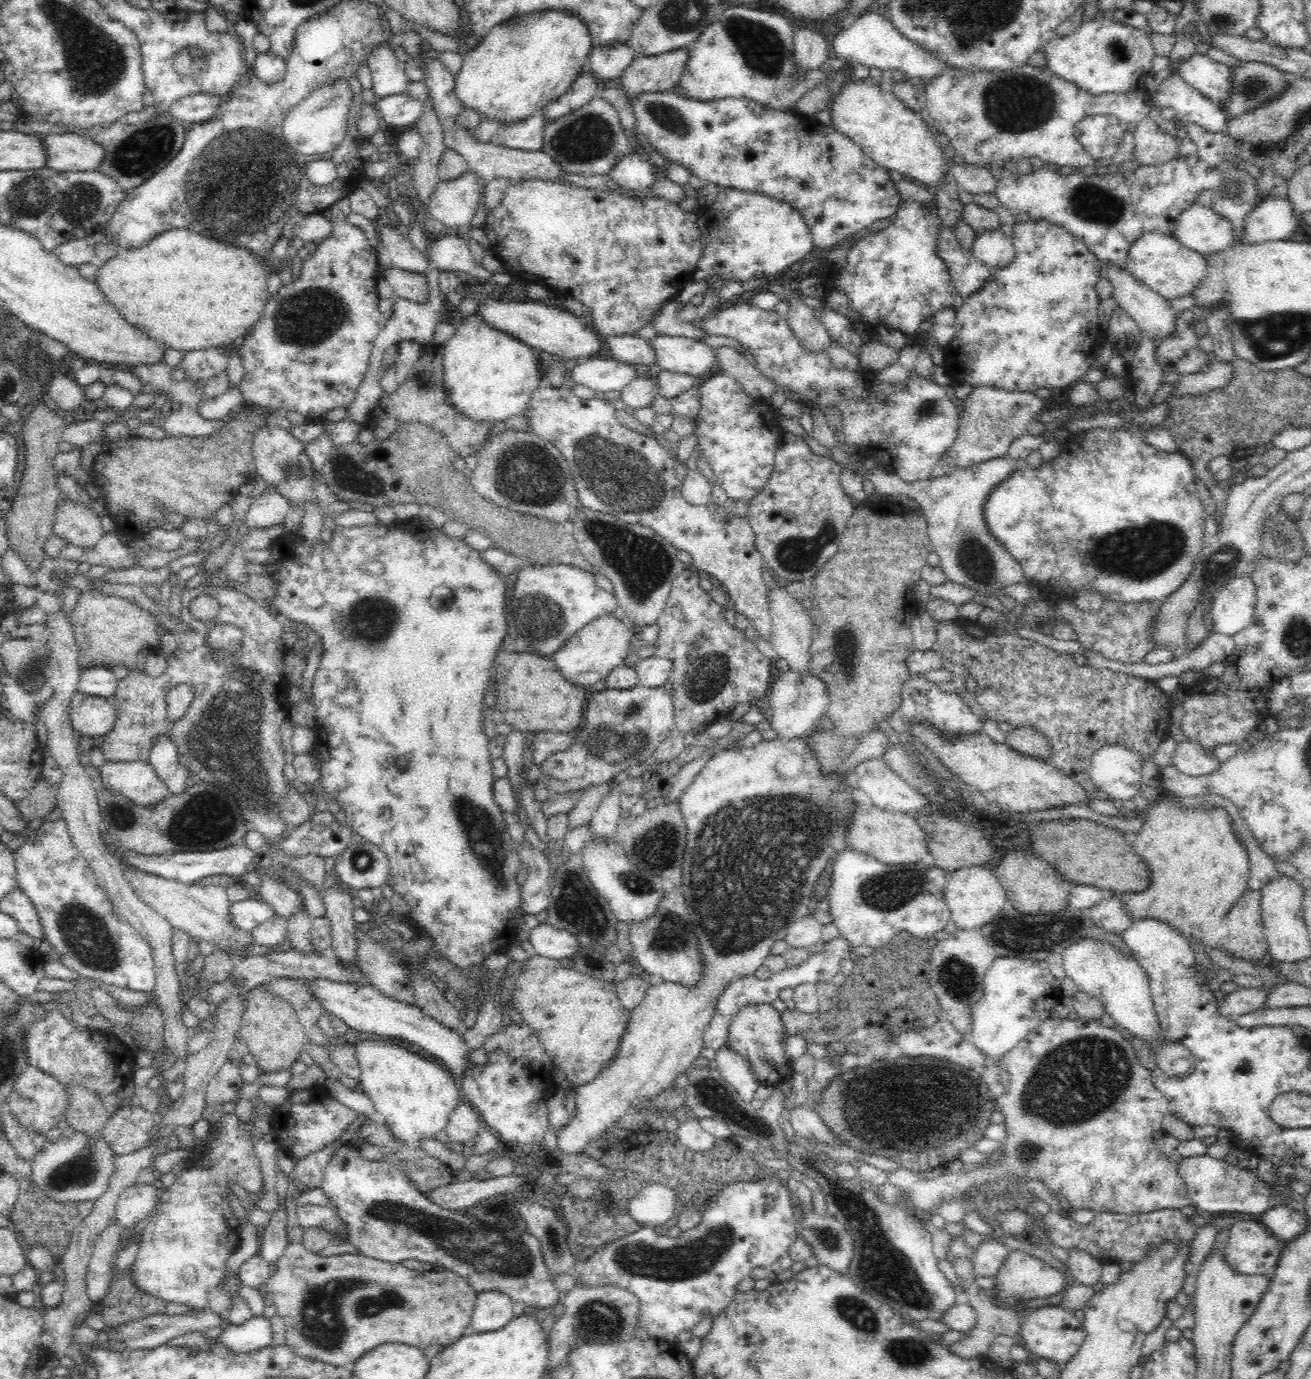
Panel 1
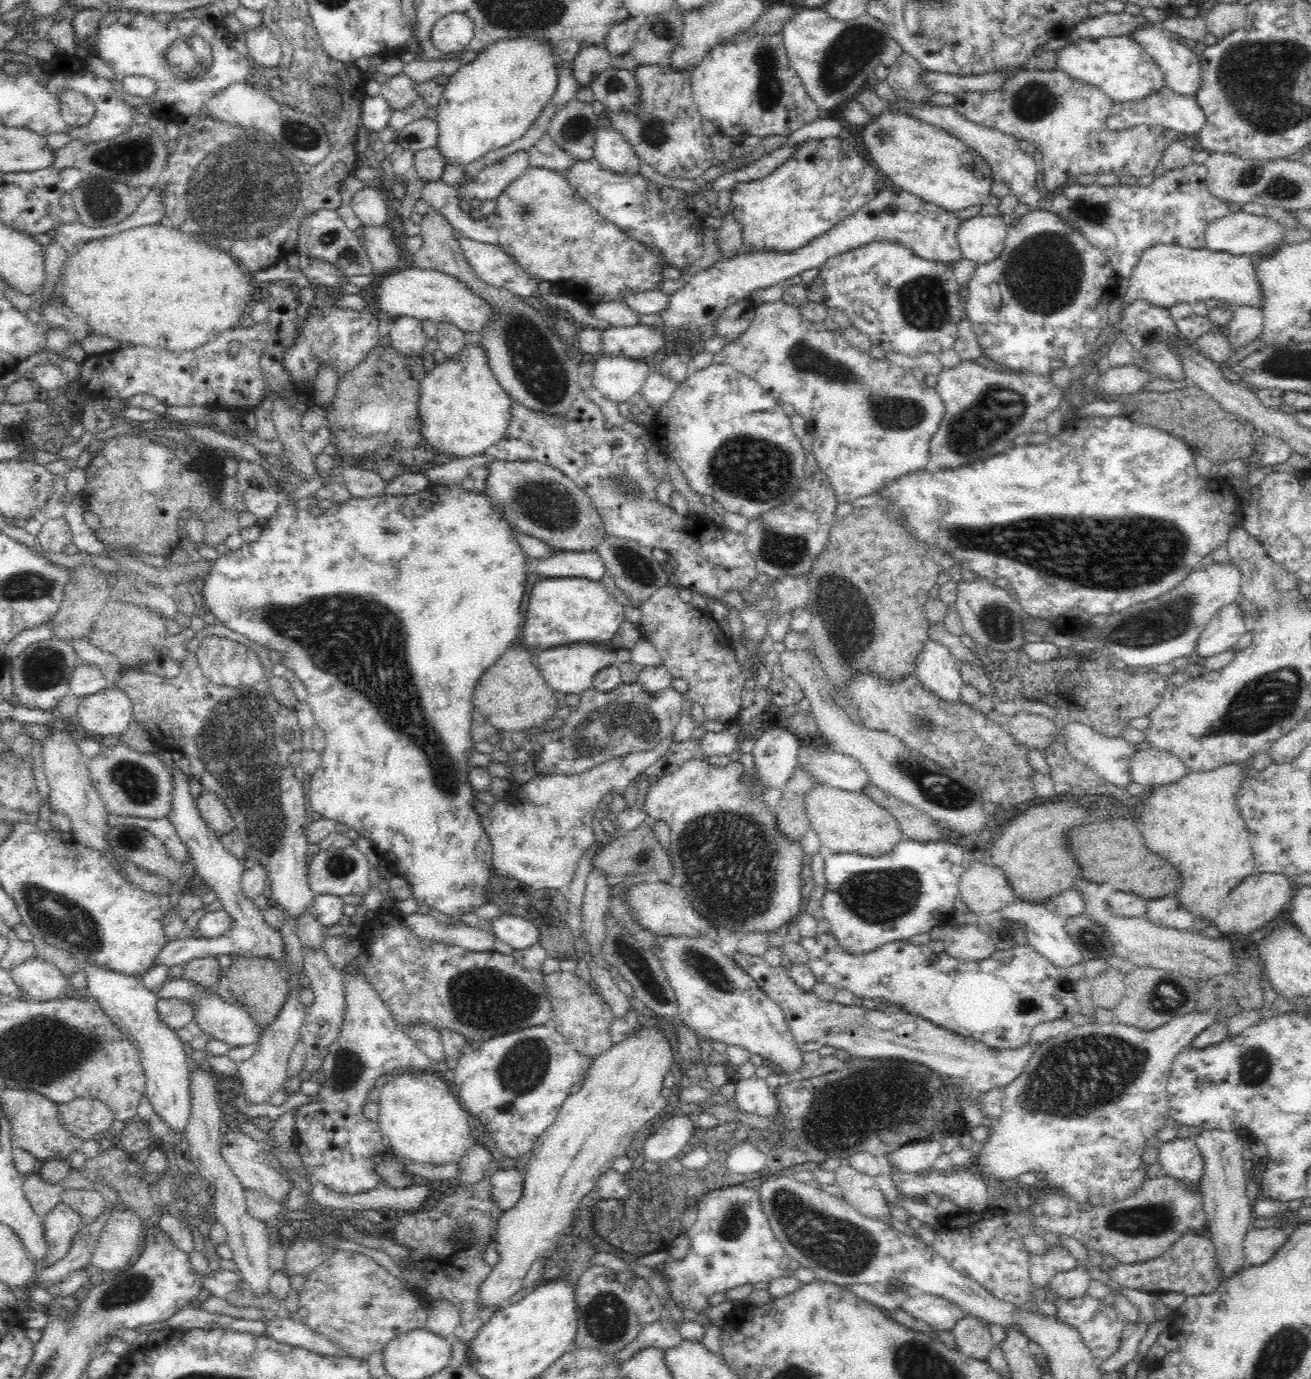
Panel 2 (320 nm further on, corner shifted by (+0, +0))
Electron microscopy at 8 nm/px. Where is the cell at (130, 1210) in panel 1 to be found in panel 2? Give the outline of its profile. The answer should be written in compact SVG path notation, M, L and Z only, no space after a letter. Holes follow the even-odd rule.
M114 1209L92 1253L91 1269L97 1272L126 1269L132 1255L140 1250L138 1242L144 1233L142 1222L130 1209Z

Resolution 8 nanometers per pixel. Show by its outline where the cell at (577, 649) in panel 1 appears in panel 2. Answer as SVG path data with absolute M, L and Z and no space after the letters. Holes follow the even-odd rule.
M578 642L571 645L550 647L535 652L535 663L546 685L554 689L558 695L580 695L593 686L592 680L599 670L616 664L617 652L611 646L595 646L588 642Z

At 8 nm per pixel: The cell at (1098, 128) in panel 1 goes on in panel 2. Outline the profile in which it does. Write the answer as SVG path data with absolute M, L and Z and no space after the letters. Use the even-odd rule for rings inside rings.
M1166 85L1162 87L1162 90L1154 92L1154 94L1147 96L1143 100L1114 103L1111 106L1111 113L1107 120L1108 129L1112 133L1132 129L1140 125L1147 125L1160 126L1161 128L1175 131L1182 137L1196 136L1205 123L1205 114L1200 109L1194 95L1180 96Z

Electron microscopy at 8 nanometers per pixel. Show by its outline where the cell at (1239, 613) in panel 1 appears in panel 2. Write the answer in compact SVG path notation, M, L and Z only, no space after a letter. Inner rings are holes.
M1232 603L1220 608L1202 630L1194 654L1206 660L1235 647L1249 627L1243 611Z

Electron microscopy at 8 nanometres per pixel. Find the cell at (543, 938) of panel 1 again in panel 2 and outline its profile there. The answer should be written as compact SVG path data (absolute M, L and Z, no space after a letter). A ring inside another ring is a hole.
M498 914L488 920L488 924L495 938L514 949L524 949L530 944L538 943L538 928L534 923L519 916Z

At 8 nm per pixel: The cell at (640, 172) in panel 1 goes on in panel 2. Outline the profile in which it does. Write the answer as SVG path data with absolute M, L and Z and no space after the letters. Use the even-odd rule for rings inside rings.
M603 124L595 134L594 157L603 168L614 173L639 174L640 158L627 141Z

